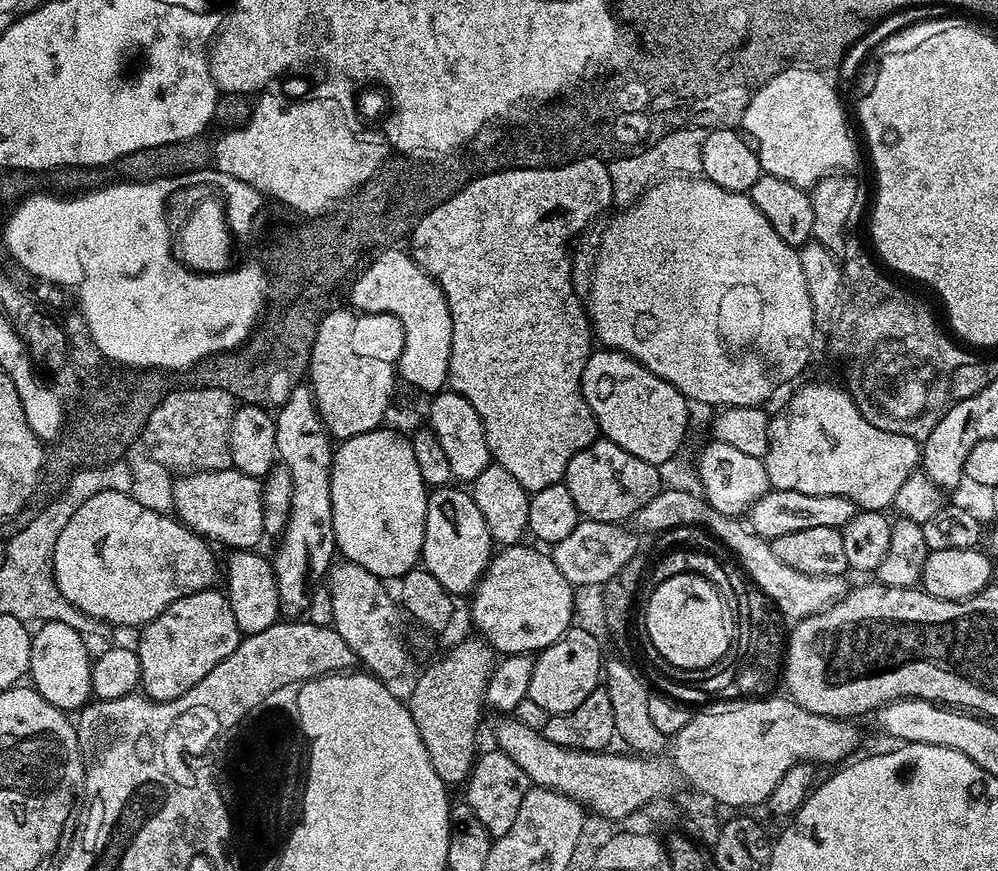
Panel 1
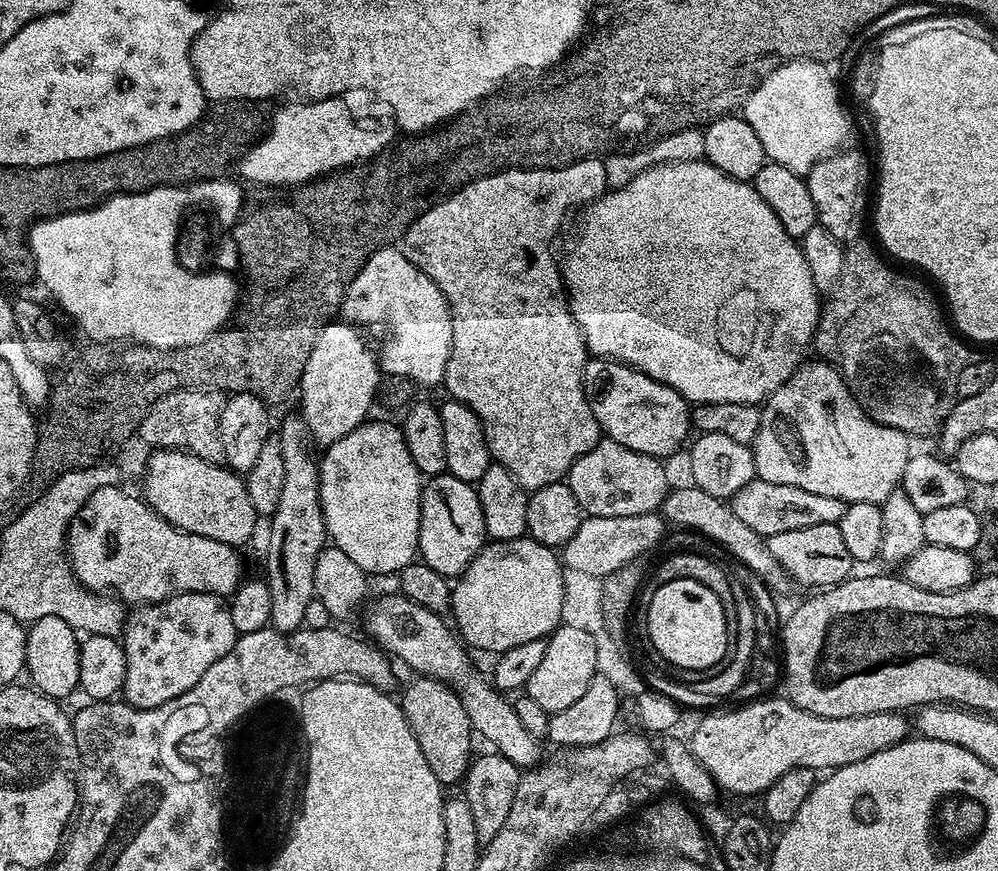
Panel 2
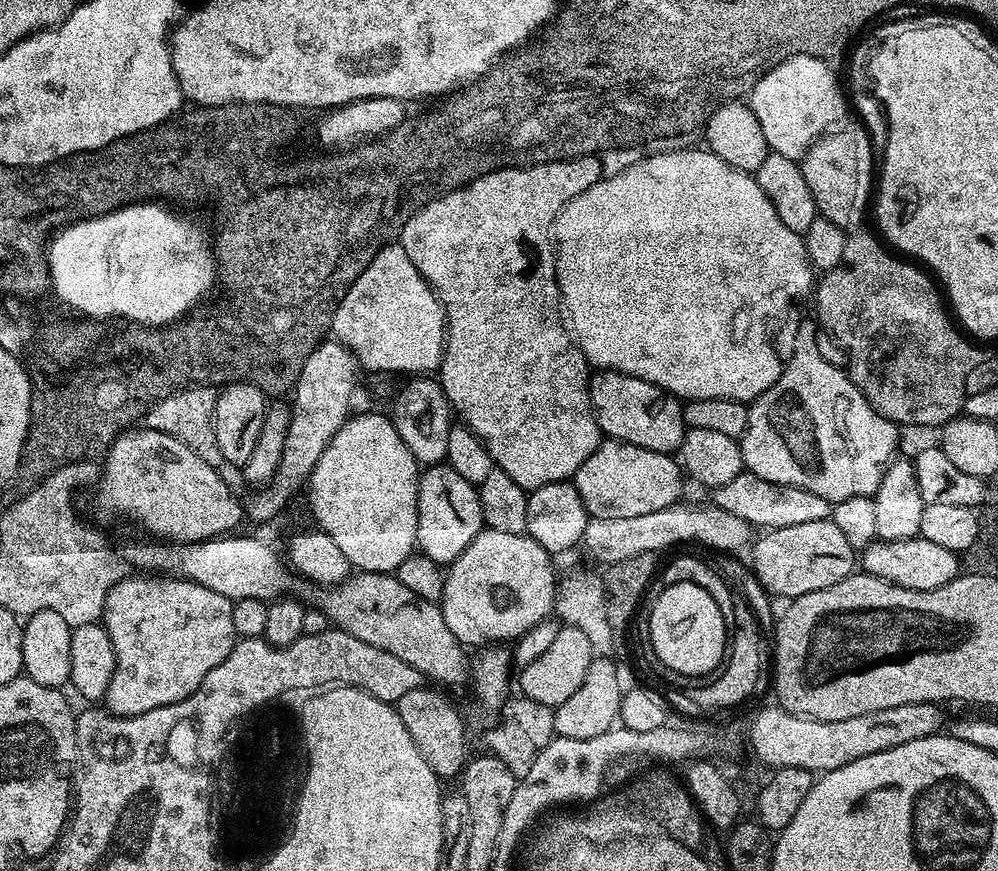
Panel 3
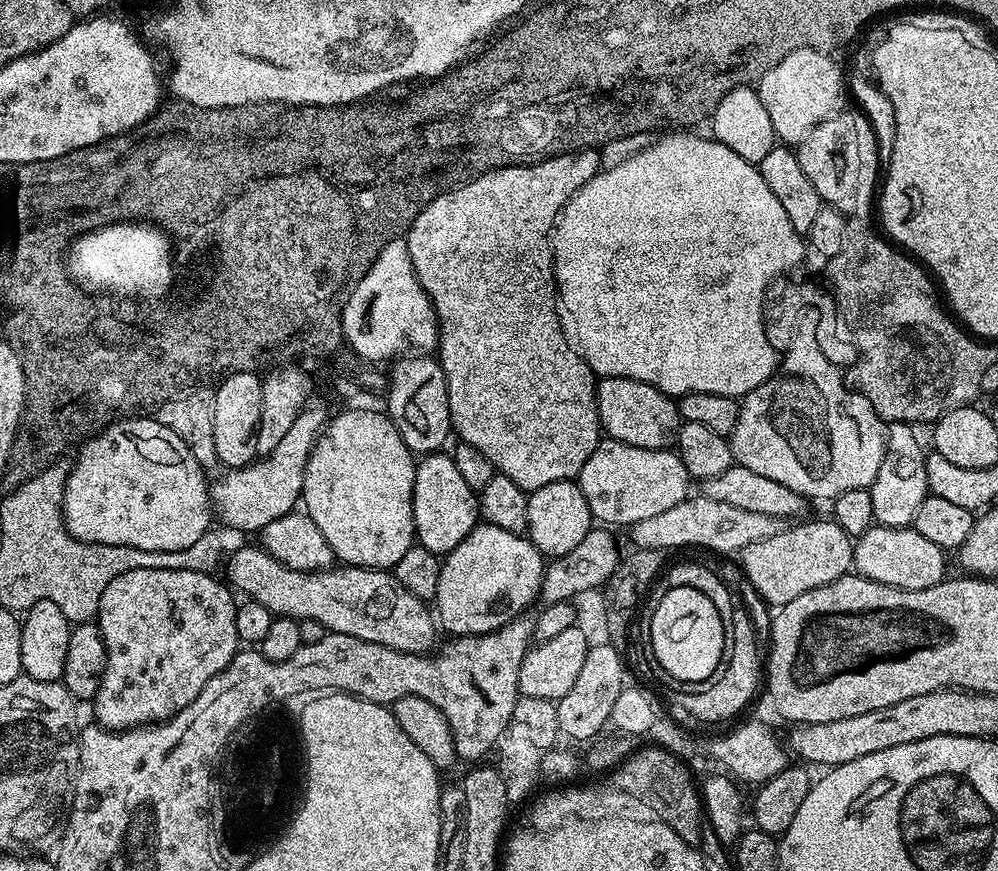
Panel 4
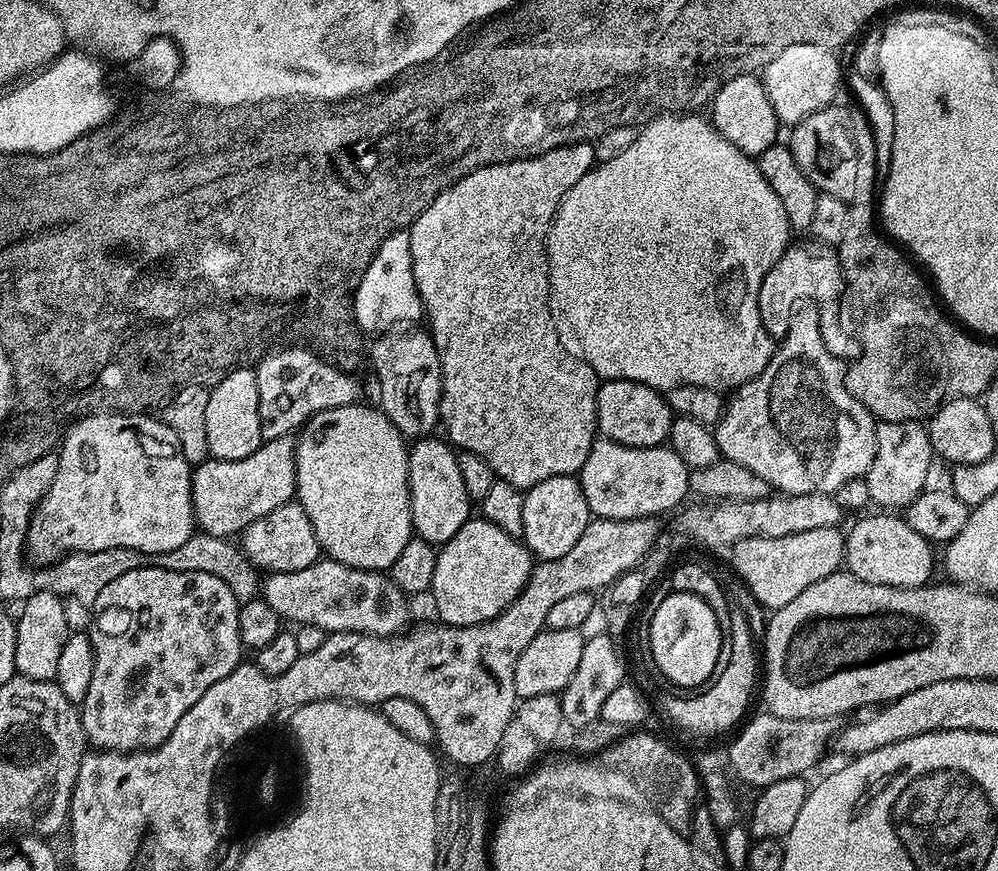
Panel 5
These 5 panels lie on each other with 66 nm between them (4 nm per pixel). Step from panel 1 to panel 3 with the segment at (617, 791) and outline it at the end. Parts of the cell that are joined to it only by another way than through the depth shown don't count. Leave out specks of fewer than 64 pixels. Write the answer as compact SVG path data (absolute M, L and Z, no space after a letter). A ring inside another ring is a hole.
M357 571L340 584L309 589L307 603L326 614L335 627L354 634L354 638L362 638L362 642L370 646L378 646L378 650L386 650L386 654L394 654L394 658L402 658L402 662L414 666L421 677L437 680L432 681L437 685L449 684L456 688L469 683L470 656L468 660L465 645L450 634L439 603L418 598L418 594L406 590L395 575Z

